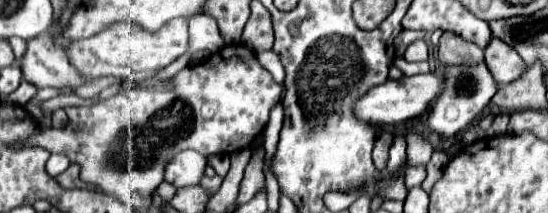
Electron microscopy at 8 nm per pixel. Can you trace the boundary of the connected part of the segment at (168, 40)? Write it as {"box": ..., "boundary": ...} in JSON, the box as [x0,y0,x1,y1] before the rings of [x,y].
{"box":[66,18,188,84],"boundary":[[[176,18],[174,22],[168,22],[156,32],[148,32],[140,26],[134,26],[132,22],[118,22],[92,38],[72,42],[66,52],[70,62],[86,78],[116,76],[116,78],[124,78],[126,82],[138,84],[154,78],[158,70],[172,64],[186,50],[188,50],[188,20]]]}

